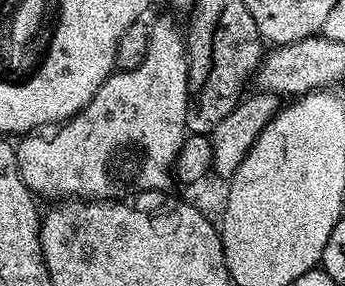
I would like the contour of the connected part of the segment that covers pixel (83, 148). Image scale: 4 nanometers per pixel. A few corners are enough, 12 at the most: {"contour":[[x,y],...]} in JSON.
{"contour":[[152,22],[50,137],[17,149],[38,198],[133,199],[175,181],[187,41]]}

